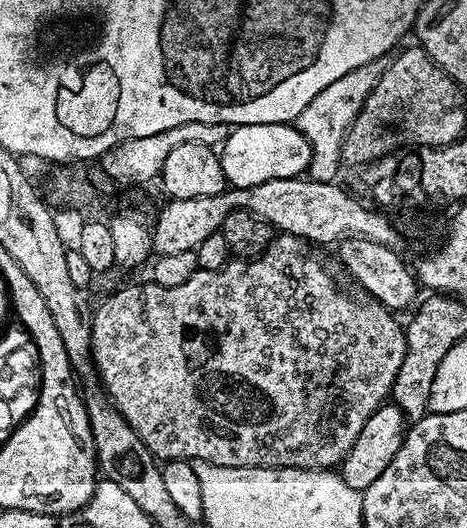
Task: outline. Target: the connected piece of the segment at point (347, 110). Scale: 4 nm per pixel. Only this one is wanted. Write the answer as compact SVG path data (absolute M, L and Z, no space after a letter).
M381 58L366 66L358 66L358 70L350 70L350 74L342 74L338 82L330 82L326 90L322 90L306 110L296 117L294 128L304 136L312 148L312 163L308 165L307 175L318 182L333 183L337 179L336 170L342 165L342 145L353 121L356 120L360 107L368 97L368 91L376 85L378 78L388 68L388 60Z

